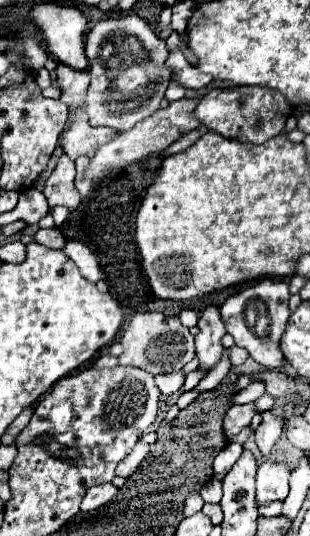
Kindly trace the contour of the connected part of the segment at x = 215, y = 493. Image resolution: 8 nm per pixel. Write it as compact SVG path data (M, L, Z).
M212 478L201 488L200 494L205 503L218 504L222 498L222 482L218 478Z

